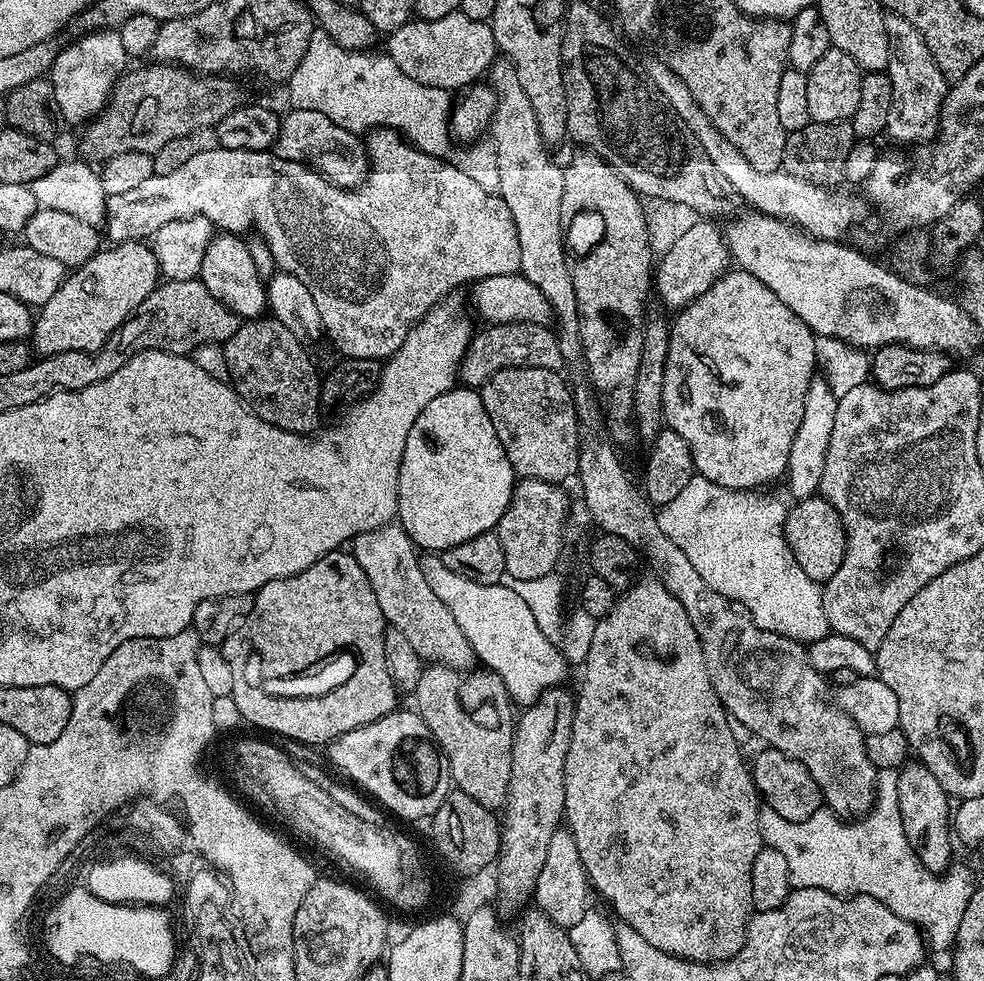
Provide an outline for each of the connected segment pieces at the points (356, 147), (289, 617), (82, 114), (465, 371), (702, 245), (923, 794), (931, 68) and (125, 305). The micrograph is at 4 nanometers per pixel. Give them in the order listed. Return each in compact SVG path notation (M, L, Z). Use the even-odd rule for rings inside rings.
M292 108L283 113L274 152L284 160L298 160L316 169L327 183L355 190L368 177L368 154L365 145L356 140L359 140L357 133L338 126L338 122L330 122L326 114L318 114L318 110Z
M351 551L331 552L318 558L314 566L298 574L266 582L252 596L250 618L246 618L246 622L242 622L242 626L238 626L238 630L234 630L234 634L230 634L230 638L226 638L222 646L226 662L234 673L234 690L231 696L241 711L242 721L252 723L264 732L297 740L300 744L327 746L350 730L358 730L358 726L366 726L397 711L398 689L392 681L383 649L385 629L386 621L378 606L378 598ZM339 652L353 652L356 655L356 669L337 688L320 692L317 696L252 696L252 688L284 680L287 676L296 676L299 672L322 663L327 656L336 656Z
M89 31L76 39L73 44L65 43L61 47L60 53L54 58L50 79L54 86L57 113L67 123L69 120L80 126L108 106L112 88L125 71L124 63L129 63L130 57L122 46L119 31Z
M514 322L513 324L489 324L481 327L468 344L460 363L461 385L479 389L498 370L507 368L545 368L551 372L565 367L562 350L558 350L556 332L548 324Z
M710 220L694 224L693 228L676 240L670 250L661 255L654 270L654 292L665 309L677 312L692 304L729 269L731 256L728 244L724 240L723 231L713 224Z
M919 762L905 763L904 767L899 769L896 789L904 833L918 862L931 872L937 874L947 872L953 863L952 844L954 845L954 829L950 823L954 812L950 804L948 808L950 803L948 791L942 786L942 782L938 782L938 778L934 778L934 774L930 774L927 766Z
M893 12L885 15L886 38L890 46L887 74L892 87L892 109L886 114L886 136L900 144L924 144L935 141L940 132L940 108L950 87L942 70L934 62L922 34Z
M139 240L108 246L75 269L58 286L50 302L39 305L34 316L31 347L37 357L82 350L96 352L146 302L161 279L151 247Z

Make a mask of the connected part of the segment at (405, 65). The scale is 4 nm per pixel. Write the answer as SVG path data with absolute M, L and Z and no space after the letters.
M459 10L446 14L446 18L413 18L398 26L398 30L387 33L386 40L386 55L396 63L398 70L402 70L402 74L414 78L414 82L449 90L464 90L477 83L498 56L491 23L466 18L466 14Z

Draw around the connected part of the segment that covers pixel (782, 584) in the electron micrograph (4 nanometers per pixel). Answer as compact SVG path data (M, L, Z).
M694 474L671 502L659 505L656 521L662 534L666 534L666 538L670 538L670 542L674 542L674 546L678 546L678 550L690 558L694 570L702 574L710 590L718 590L718 594L727 600L742 605L762 630L770 630L774 634L782 634L809 645L827 636L830 631L824 609L824 594L821 585L811 580L802 566L798 566L798 558L794 558L786 542L786 504L764 494L760 490L718 486L718 482L710 482L706 477Z

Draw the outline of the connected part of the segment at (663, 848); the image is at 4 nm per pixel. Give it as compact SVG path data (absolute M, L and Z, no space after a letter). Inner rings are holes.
M655 575L644 576L633 583L631 588L627 588L624 593L617 599L616 605L610 610L610 614L606 614L602 619L596 622L594 630L594 638L590 641L590 654L586 654L582 665L584 677L580 680L580 693L577 691L574 696L576 705L576 713L572 716L572 733L570 734L570 750L566 750L565 762L565 808L564 817L566 827L572 833L574 842L578 846L578 854L582 858L582 866L584 872L588 876L588 883L596 892L616 911L617 921L629 924L631 928L638 934L642 934L642 938L646 938L646 942L650 942L650 946L658 946L658 950L662 950L671 956L677 956L683 960L693 960L699 964L716 964L719 960L729 960L734 954L738 954L738 950L744 944L744 930L748 927L748 918L753 915L754 905L752 902L752 871L754 870L754 858L758 858L760 849L765 847L764 835L760 833L760 810L762 801L759 792L756 791L756 783L752 781L752 773L746 760L740 757L740 744L736 741L736 736L732 733L734 729L733 721L727 712L724 711L724 705L721 704L718 694L714 690L714 686L710 682L710 674L706 670L706 662L702 654L702 646L698 634L694 630L694 626L690 622L686 610L682 610L682 602L678 602L678 598L674 598L674 594L670 594L670 590L666 590L666 586Z

